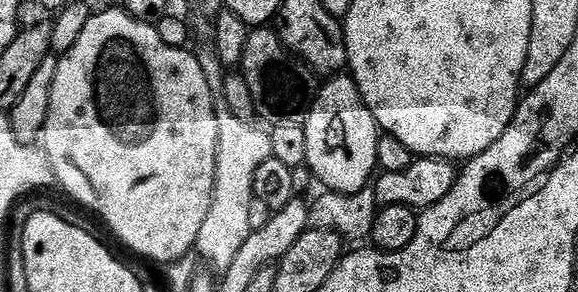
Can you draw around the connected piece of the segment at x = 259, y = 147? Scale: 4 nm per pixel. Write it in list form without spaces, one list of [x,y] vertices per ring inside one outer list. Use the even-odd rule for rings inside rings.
[[[226,106],[214,111],[217,124],[217,162],[213,174],[212,196],[209,198],[208,213],[197,234],[195,249],[199,257],[208,262],[218,274],[226,273],[232,266],[236,254],[253,231],[250,224],[250,204],[254,202],[253,176],[260,164],[272,156],[271,140],[264,131],[252,126],[229,112]]]

